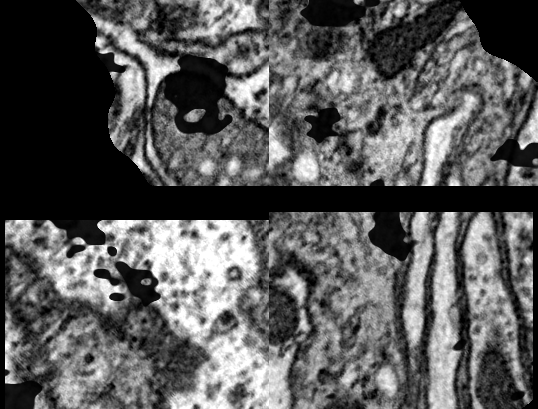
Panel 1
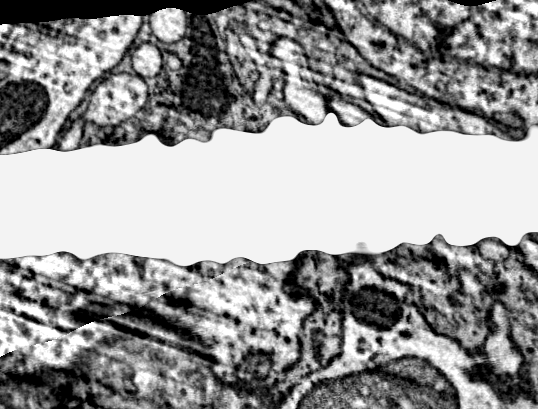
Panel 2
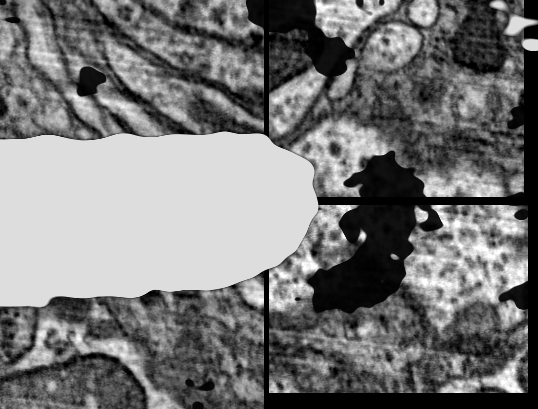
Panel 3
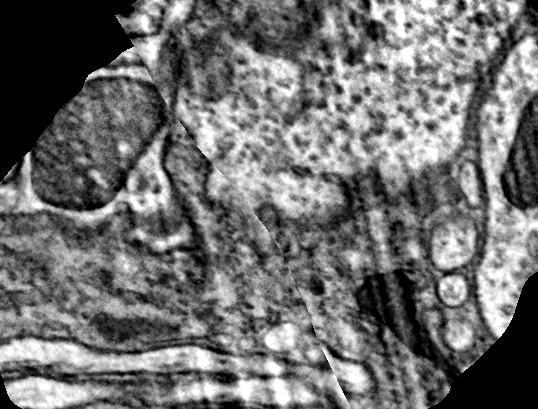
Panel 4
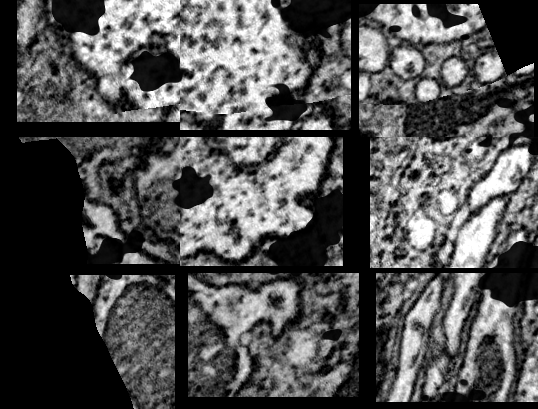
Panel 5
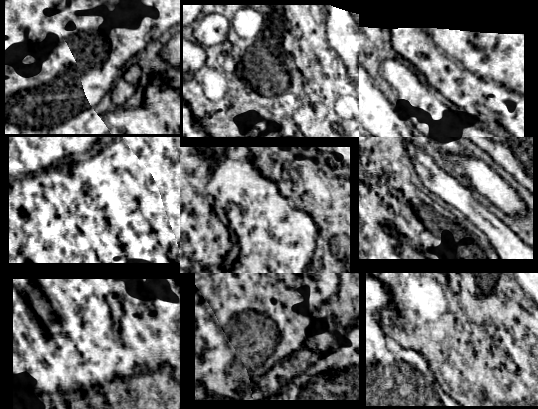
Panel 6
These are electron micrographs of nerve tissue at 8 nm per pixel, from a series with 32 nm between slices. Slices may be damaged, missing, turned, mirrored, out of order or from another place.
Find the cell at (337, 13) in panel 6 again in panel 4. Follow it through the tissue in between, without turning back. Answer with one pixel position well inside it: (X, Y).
(352, 377)

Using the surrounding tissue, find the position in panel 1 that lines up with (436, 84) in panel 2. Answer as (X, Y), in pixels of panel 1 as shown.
(522, 266)

